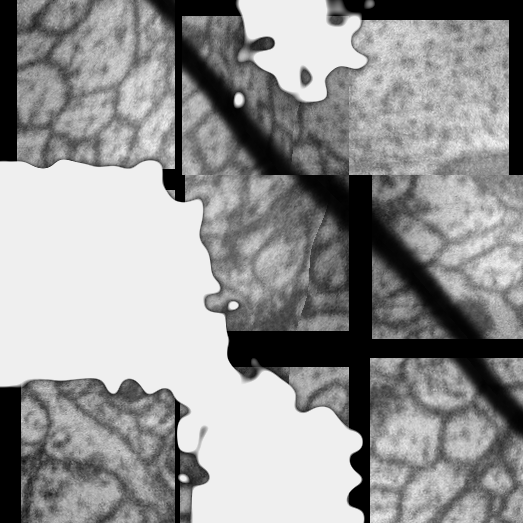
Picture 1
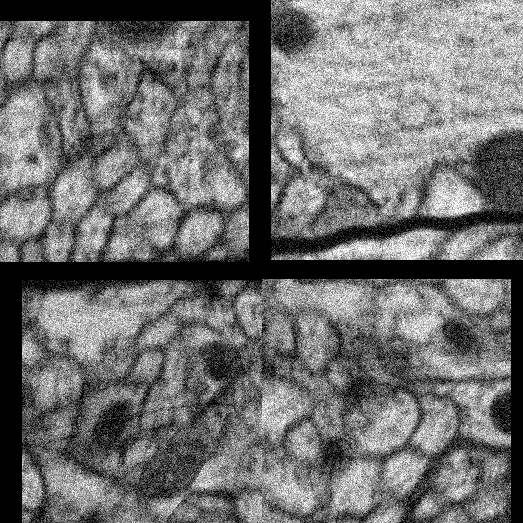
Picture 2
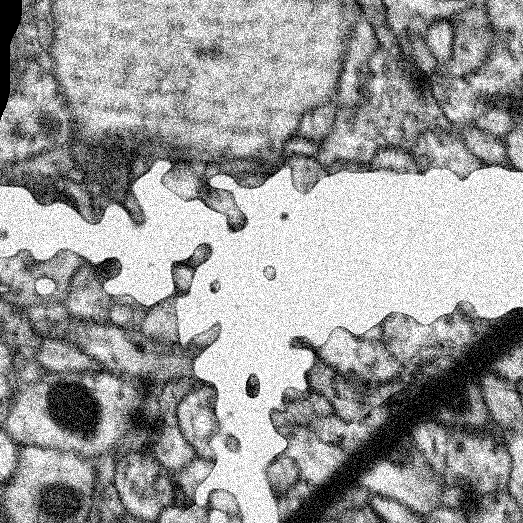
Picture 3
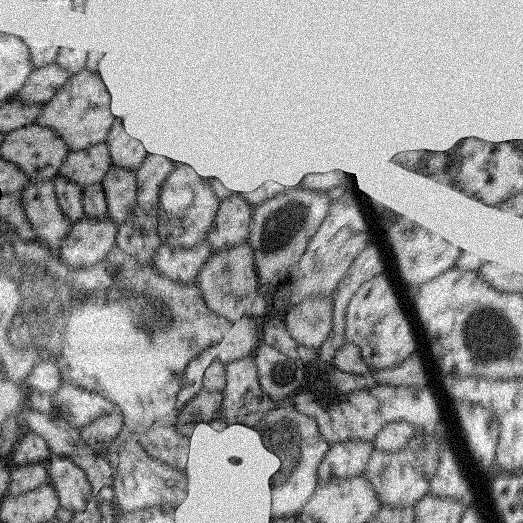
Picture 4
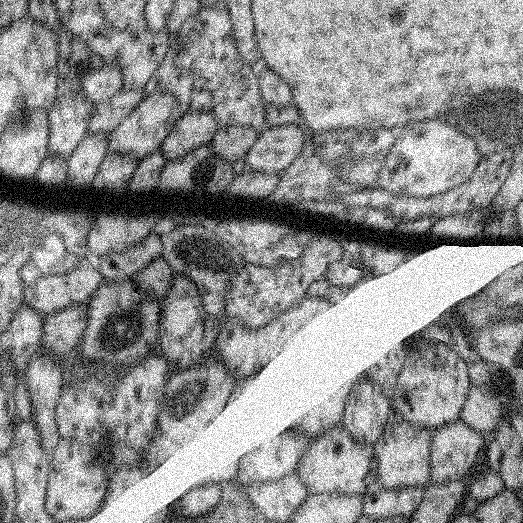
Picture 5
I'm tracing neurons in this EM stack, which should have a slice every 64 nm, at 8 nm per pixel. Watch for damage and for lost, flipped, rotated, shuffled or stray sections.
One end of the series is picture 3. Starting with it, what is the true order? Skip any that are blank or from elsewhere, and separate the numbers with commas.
3, 5, 2, 1, 4

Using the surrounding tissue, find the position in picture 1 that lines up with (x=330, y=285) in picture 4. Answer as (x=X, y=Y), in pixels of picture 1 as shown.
(x=308, y=226)

